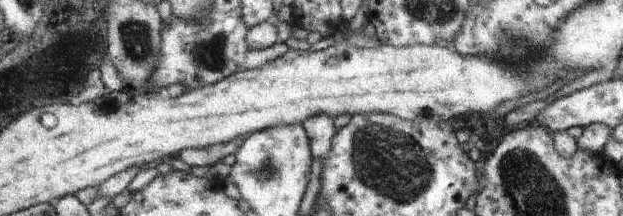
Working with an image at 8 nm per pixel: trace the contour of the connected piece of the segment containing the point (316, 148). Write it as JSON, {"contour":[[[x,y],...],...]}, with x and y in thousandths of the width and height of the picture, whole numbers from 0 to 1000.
{"contour":[[[506,532],[486,569],[493,625],[498,625],[502,736],[510,741],[518,778],[525,755],[525,727],[531,718],[535,644],[544,606],[538,593],[535,556],[528,532]]]}

